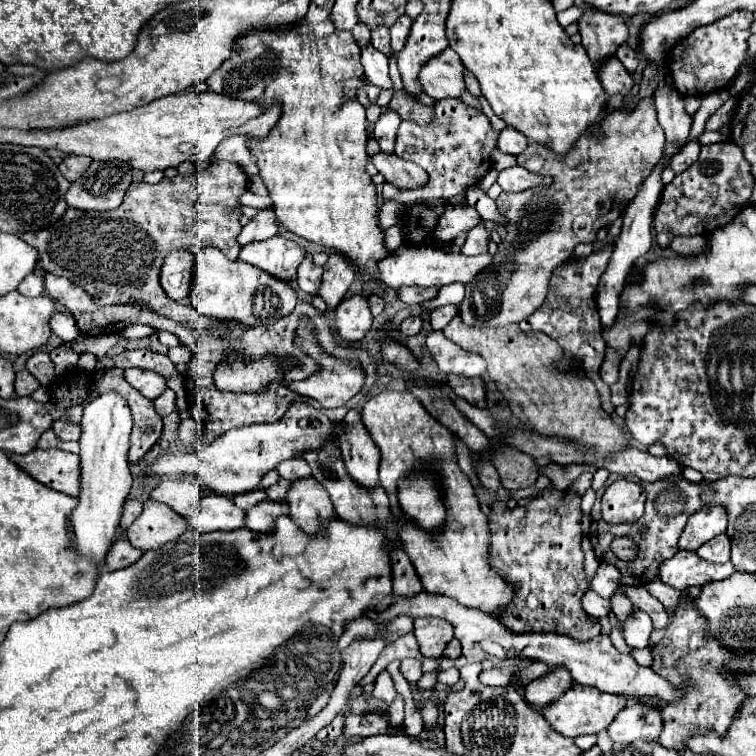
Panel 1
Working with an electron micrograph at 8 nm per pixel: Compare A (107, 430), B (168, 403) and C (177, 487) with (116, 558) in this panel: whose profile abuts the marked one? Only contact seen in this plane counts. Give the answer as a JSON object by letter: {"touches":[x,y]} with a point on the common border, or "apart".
{"A":{"touches":[106,554]},"B":"apart","C":"apart"}

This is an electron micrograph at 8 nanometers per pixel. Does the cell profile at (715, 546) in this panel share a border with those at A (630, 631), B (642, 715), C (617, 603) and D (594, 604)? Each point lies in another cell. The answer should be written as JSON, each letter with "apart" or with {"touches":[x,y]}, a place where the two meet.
{"A":"apart","B":"apart","C":"apart","D":"apart"}

